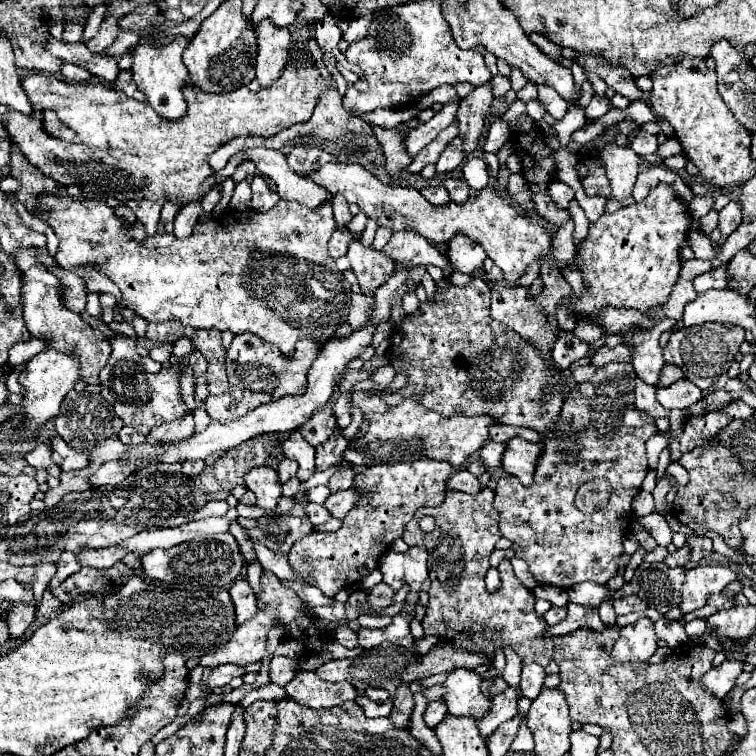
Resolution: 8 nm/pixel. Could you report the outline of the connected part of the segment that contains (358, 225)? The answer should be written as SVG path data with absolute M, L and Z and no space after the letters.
M359 212L357 216L353 216L353 220L343 228L343 230L349 230L349 232L355 232L355 234L361 234L363 228L365 228L365 222L367 222L368 217L365 216L364 212Z

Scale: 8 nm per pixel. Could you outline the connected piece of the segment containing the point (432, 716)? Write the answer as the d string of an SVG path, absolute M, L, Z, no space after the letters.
M441 700L429 702L429 706L427 706L425 714L423 714L423 718L425 718L425 724L427 724L429 728L435 728L435 726L437 726L437 722L441 722L441 720L443 720L445 712L447 712L447 706L445 706Z

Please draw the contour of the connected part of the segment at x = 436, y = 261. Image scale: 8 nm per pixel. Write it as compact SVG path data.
M405 228L401 232L395 232L393 238L385 244L383 252L395 262L407 262L407 266L439 266L445 272L453 272L447 258L441 256L423 236L419 236L419 232Z

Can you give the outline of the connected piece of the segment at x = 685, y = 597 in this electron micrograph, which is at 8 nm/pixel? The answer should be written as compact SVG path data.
M697 566L685 572L679 608L689 614L707 604L711 594L719 594L727 584L735 582L737 574L729 566Z

